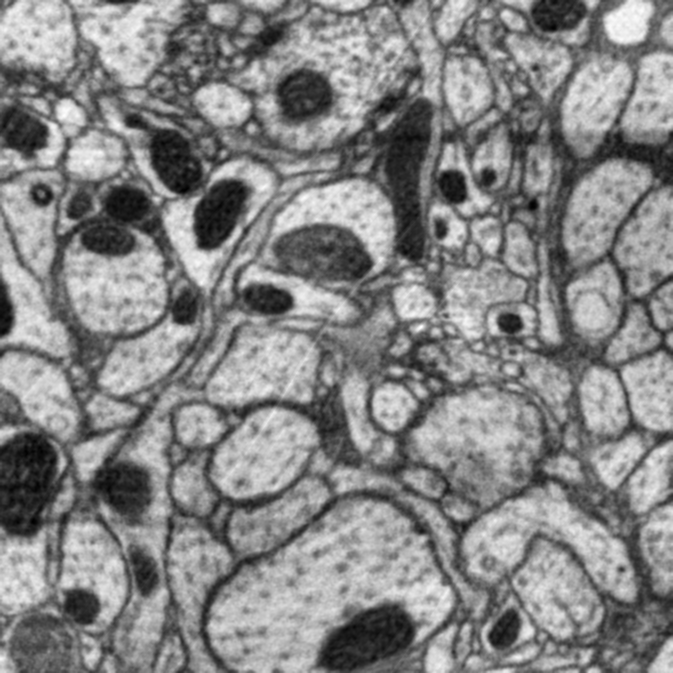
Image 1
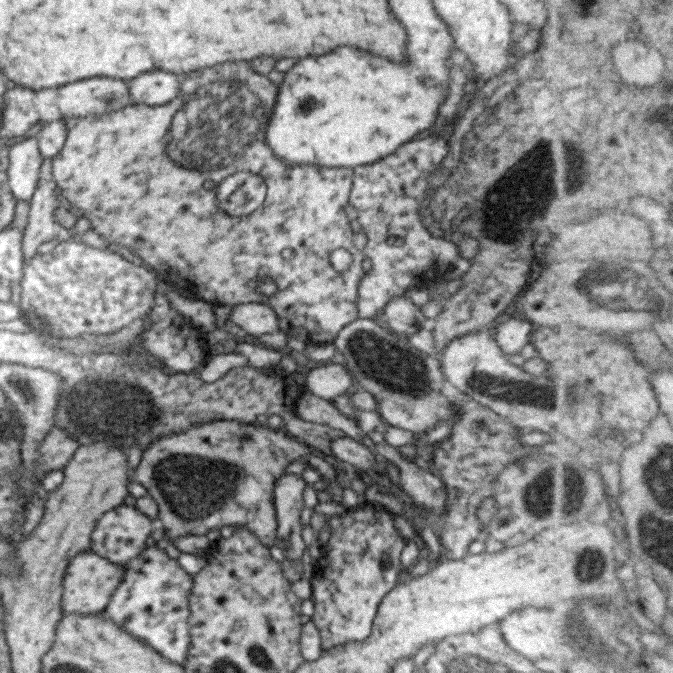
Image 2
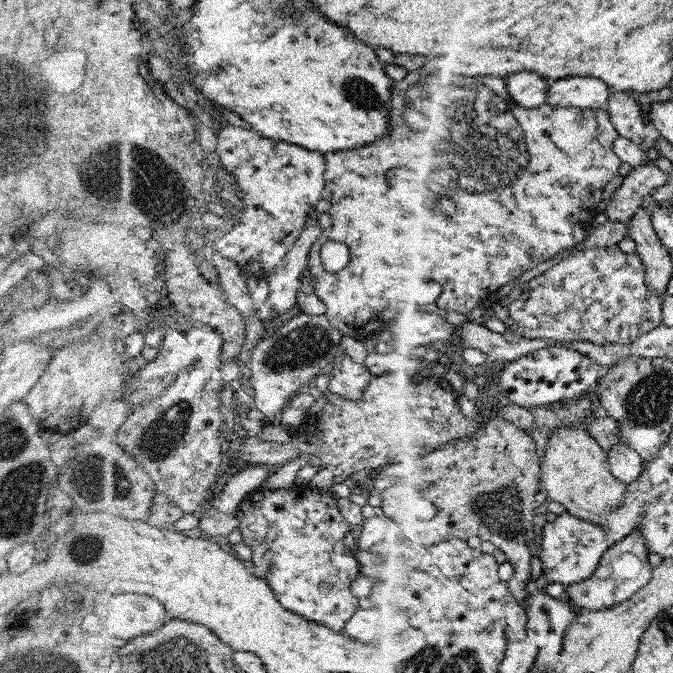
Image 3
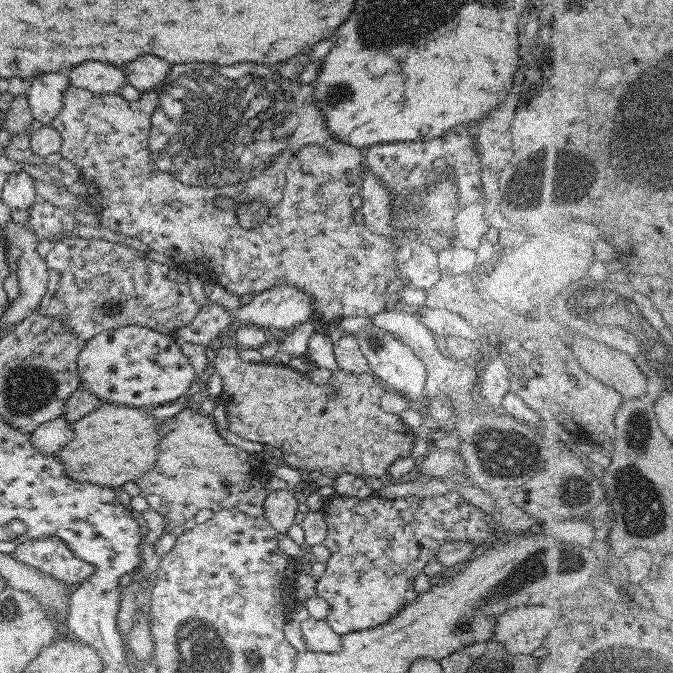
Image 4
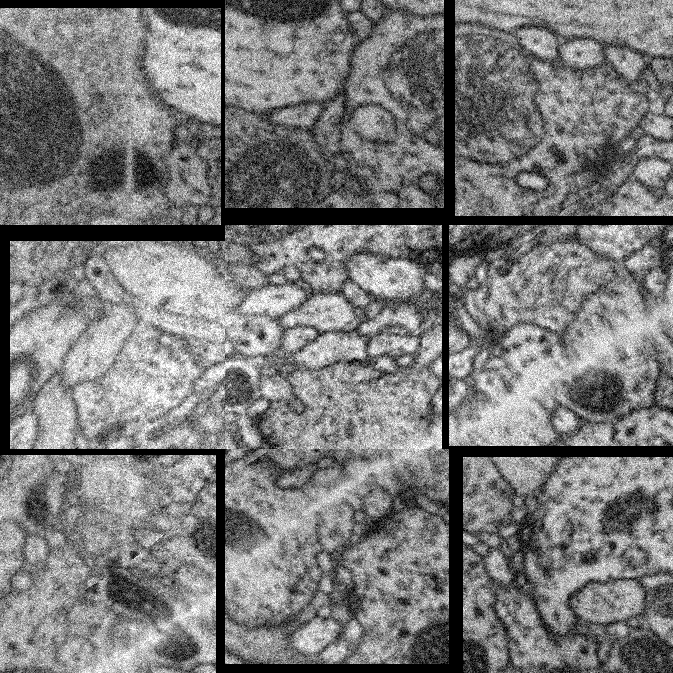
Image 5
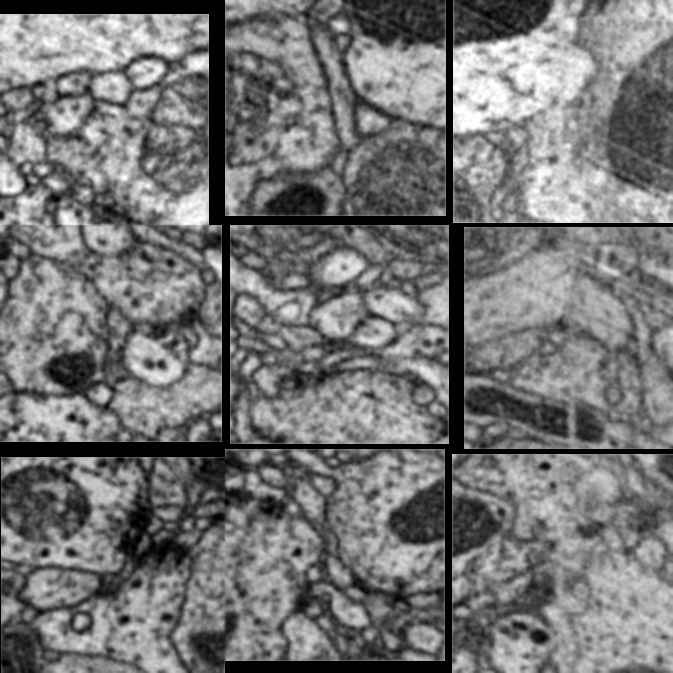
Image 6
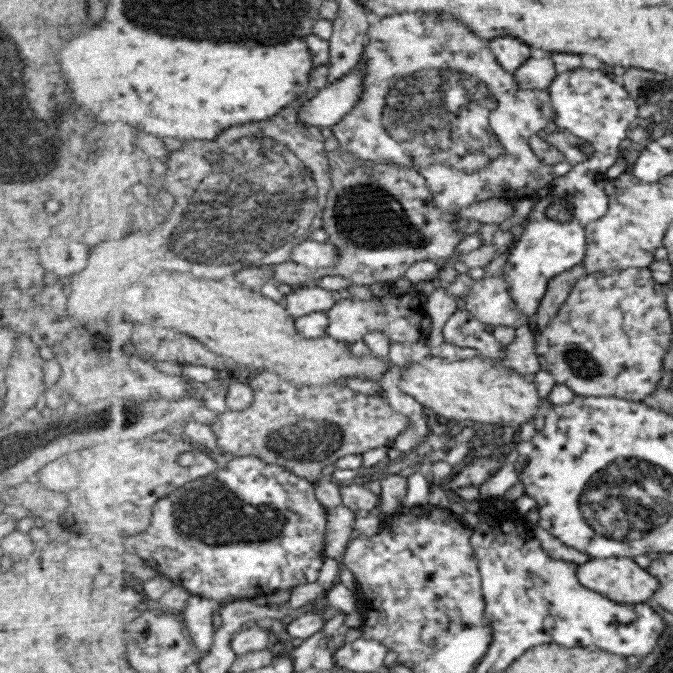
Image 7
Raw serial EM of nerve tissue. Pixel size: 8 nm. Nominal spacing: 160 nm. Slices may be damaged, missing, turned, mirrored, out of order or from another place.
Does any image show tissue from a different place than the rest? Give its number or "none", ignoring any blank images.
1

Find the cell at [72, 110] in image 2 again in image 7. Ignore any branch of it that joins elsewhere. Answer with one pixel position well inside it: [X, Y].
[535, 74]

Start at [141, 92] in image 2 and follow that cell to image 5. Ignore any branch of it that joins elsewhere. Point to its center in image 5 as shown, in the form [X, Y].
[539, 43]

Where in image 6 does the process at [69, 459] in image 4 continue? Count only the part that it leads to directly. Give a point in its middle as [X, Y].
[142, 411]

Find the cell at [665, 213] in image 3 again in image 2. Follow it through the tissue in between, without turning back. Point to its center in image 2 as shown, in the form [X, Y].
[4, 252]

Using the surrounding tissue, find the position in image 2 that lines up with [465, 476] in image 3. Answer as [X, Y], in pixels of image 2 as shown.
[214, 449]

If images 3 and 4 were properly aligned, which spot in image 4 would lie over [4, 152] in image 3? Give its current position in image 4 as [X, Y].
[667, 155]

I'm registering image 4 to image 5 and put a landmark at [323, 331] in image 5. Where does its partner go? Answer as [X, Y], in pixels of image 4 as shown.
[364, 346]

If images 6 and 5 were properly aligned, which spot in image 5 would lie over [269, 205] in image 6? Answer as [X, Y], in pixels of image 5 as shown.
[413, 184]

